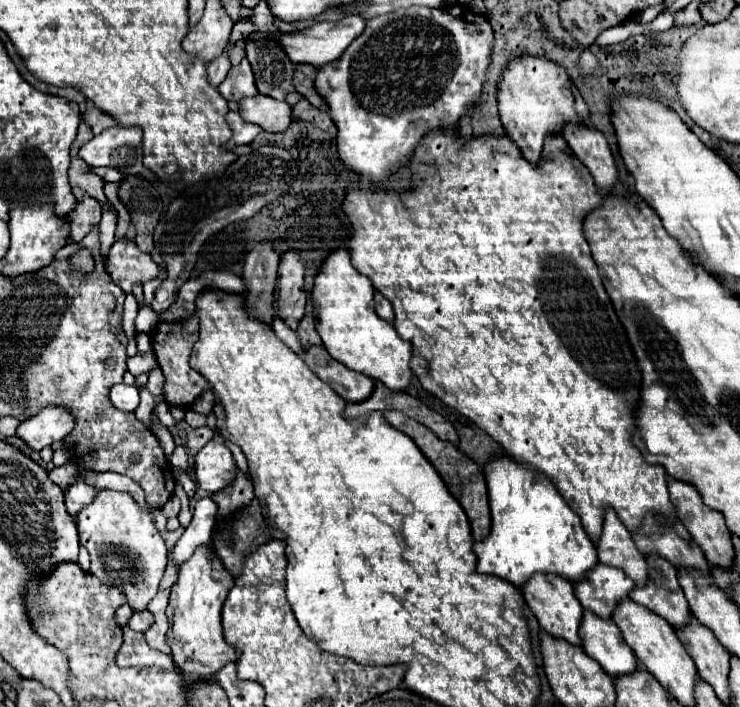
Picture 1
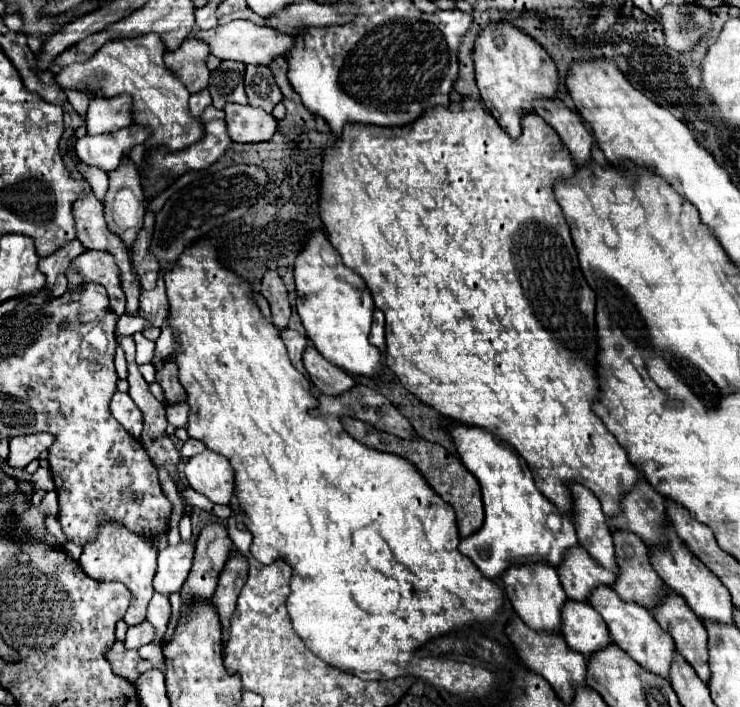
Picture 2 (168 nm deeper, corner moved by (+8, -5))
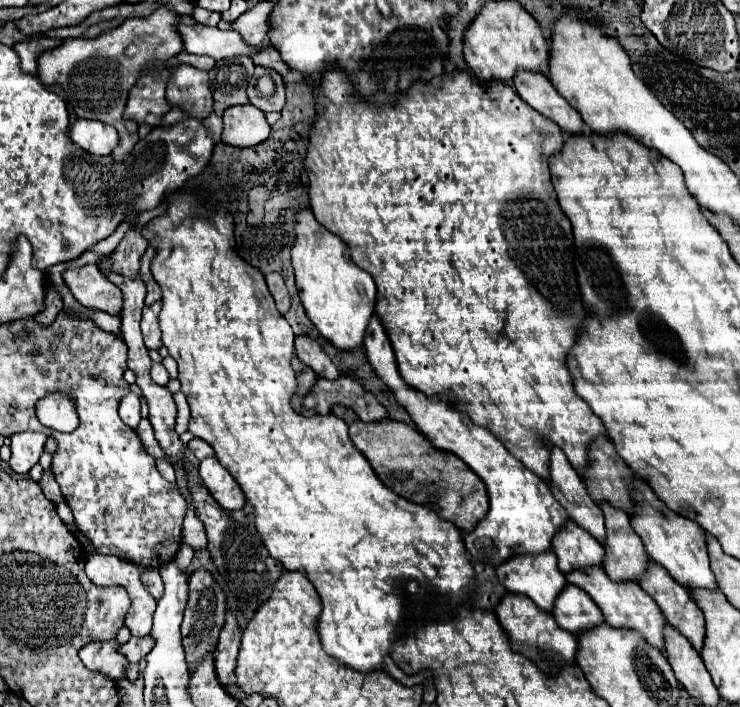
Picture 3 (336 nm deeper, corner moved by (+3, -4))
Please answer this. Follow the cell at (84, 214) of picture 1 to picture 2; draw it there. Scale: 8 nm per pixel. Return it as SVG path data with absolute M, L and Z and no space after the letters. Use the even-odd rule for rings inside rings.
M74 239L72 243L68 243L60 251L56 251L52 257L40 259L40 271L46 275L46 281L48 281L46 287L50 289L52 297L60 297L62 293L68 291L68 283L66 283L64 271L68 269L72 259L76 259L84 251L86 251L84 245L78 239Z

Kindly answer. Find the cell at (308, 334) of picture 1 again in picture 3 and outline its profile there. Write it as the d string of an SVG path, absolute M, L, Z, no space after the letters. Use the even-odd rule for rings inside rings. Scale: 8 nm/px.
M297 354L293 356L293 370L295 370L297 382L299 382L299 388L297 388L295 396L293 396L293 404L299 404L299 406L301 406L303 398L305 398L305 396L311 392L311 388L315 386L317 376L315 376L315 372L313 372L309 366L305 366L305 364L297 358Z

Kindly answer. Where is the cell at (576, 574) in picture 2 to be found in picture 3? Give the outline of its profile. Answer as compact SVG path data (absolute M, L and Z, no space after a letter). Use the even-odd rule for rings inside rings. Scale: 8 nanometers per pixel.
M573 520L565 526L567 532L561 532L555 538L553 552L559 560L559 570L563 574L569 574L573 570L583 570L591 566L603 566L605 564L605 548L589 534L583 532Z

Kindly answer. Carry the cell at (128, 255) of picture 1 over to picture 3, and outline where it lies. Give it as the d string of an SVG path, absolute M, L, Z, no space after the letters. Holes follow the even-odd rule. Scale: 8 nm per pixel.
M97 264L65 270L63 280L79 304L109 314L123 312L123 292L101 274Z

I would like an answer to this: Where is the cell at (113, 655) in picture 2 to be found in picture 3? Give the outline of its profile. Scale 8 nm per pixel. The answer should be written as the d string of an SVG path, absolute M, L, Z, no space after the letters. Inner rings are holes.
M115 640L89 642L81 648L79 656L87 668L103 672L113 680L123 680L129 668L129 660L119 652L119 644Z

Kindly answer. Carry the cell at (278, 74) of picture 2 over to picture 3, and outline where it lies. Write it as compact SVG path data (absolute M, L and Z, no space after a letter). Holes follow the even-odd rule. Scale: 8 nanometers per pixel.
M267 44L267 48L265 48L259 56L253 58L253 62L255 62L257 66L267 66L267 68L279 72L283 78L289 74L289 66L281 60L279 50L277 50L275 46L271 46L271 44Z

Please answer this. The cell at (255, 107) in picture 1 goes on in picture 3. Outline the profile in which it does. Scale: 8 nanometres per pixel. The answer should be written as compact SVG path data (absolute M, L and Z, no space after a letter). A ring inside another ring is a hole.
M253 104L231 106L223 112L221 140L231 146L247 148L265 142L271 134L271 126L265 114Z

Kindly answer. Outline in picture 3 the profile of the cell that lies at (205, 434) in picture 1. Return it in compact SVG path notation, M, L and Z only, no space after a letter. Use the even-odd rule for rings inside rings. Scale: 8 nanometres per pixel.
M193 438L187 446L189 446L189 450L197 456L197 460L203 460L203 458L207 458L207 456L213 456L213 448L211 448L205 440L201 440L201 438Z

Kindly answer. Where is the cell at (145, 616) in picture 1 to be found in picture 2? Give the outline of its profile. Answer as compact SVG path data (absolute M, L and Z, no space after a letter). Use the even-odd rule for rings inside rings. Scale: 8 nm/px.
M142 621L140 625L136 627L128 627L128 633L126 633L126 649L138 649L142 645L148 645L152 643L156 637L156 629L148 623L148 621Z

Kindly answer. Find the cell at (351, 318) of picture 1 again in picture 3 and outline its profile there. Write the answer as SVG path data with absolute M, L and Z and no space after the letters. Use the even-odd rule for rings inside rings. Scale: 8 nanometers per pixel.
M309 208L297 214L297 240L291 248L291 260L299 298L319 334L339 350L363 346L367 324L375 310L375 282L371 274L351 262L347 244L321 226Z

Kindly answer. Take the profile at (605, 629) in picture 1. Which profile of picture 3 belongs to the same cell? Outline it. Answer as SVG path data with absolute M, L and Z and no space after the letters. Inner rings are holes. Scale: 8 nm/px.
M569 584L563 590L563 596L559 596L559 600L555 602L553 618L563 630L571 632L573 636L581 636L583 632L605 622L595 602L573 584Z

